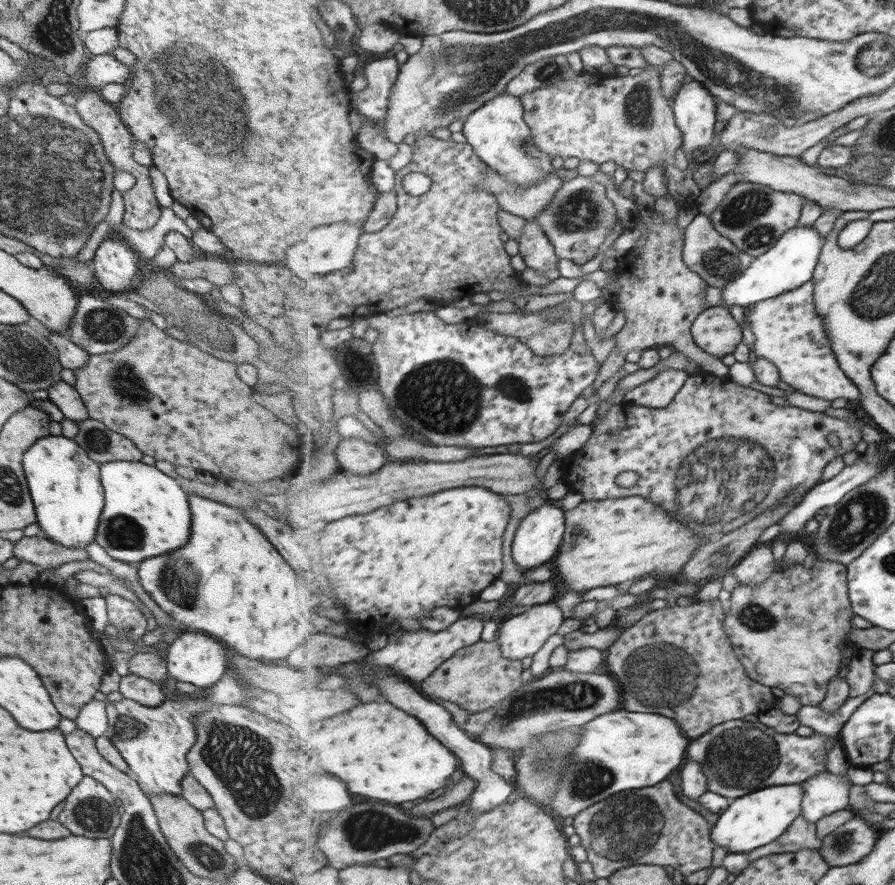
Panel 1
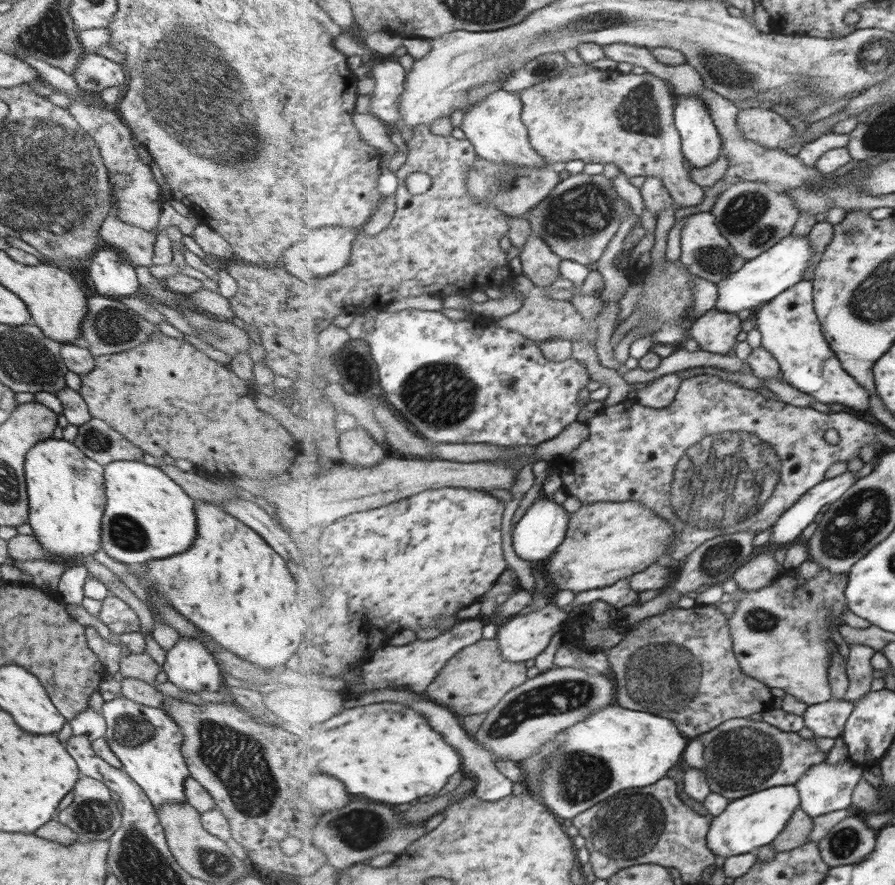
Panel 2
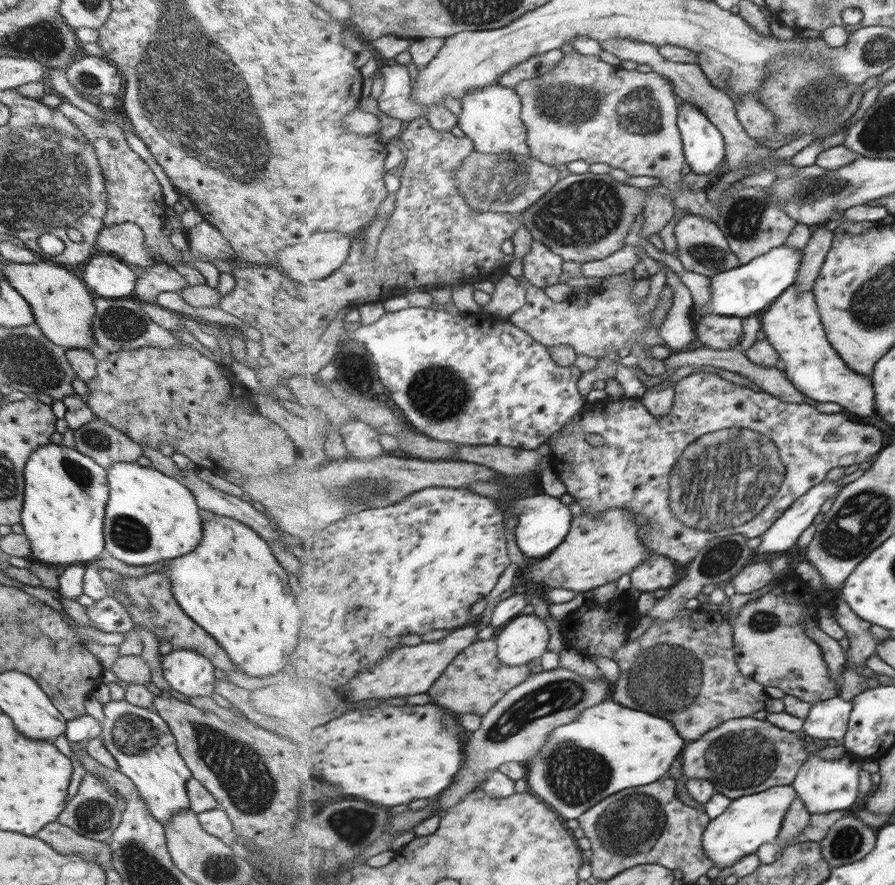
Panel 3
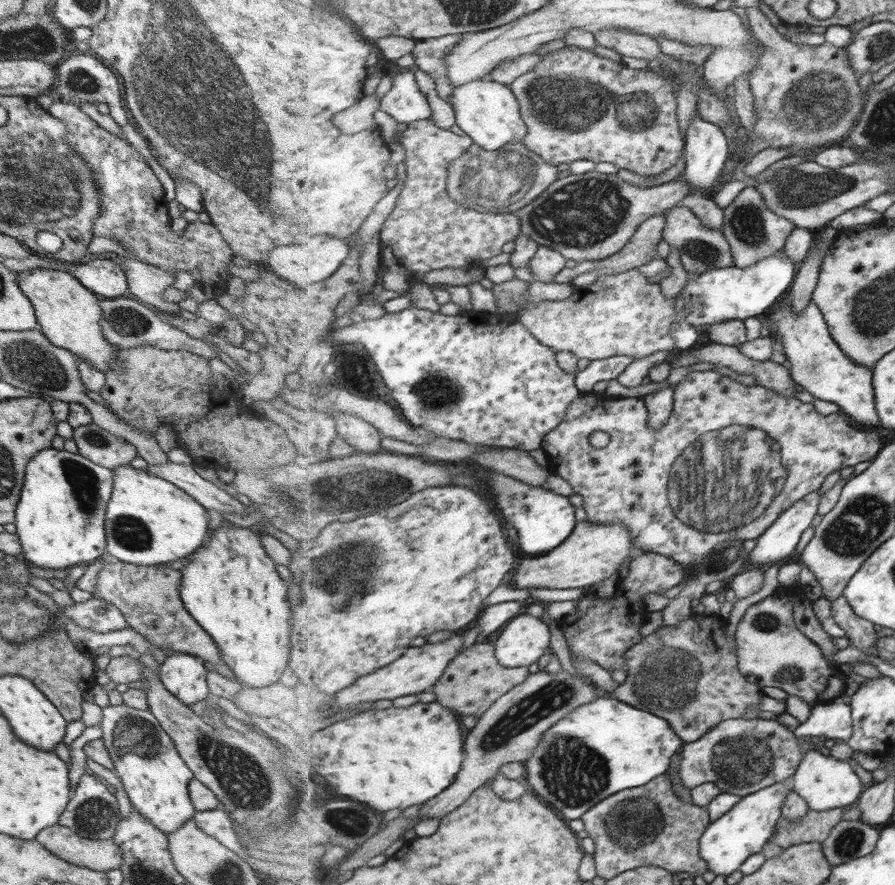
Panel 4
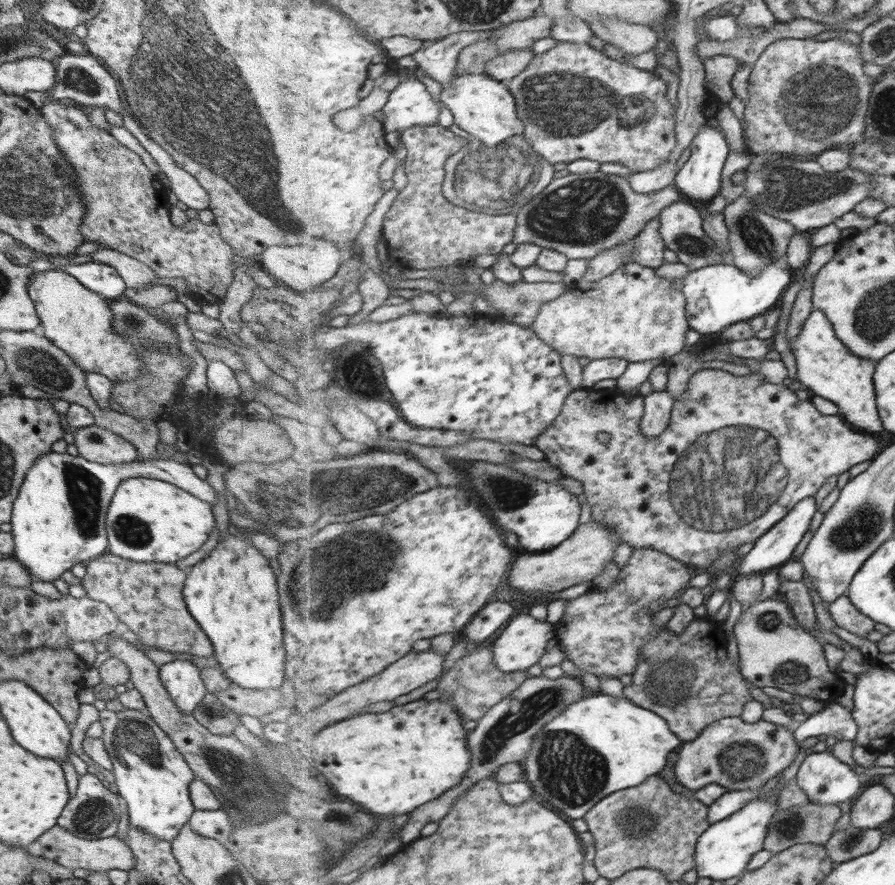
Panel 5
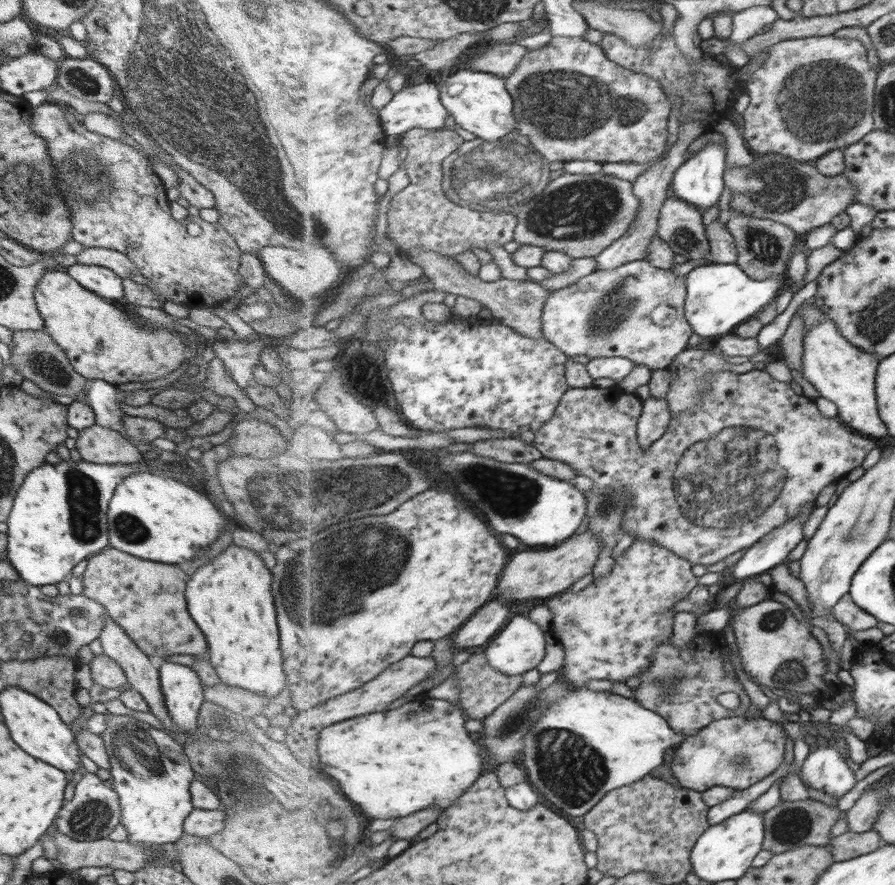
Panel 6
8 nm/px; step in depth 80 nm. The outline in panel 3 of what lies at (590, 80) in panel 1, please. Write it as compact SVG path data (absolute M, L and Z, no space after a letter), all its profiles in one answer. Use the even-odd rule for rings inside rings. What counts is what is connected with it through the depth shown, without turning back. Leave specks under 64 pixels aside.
M574 49L571 54L563 54L562 62L555 69L538 78L524 80L515 90L522 98L522 120L528 128L530 151L541 162L555 167L576 160L586 160L589 164L603 162L627 171L630 176L653 176L660 179L660 185L676 190L674 204L678 209L687 209L713 222L720 217L720 205L711 204L704 189L680 189L685 178L683 140L677 126L680 98L674 92L673 83L663 75L653 70L647 73L625 70Z

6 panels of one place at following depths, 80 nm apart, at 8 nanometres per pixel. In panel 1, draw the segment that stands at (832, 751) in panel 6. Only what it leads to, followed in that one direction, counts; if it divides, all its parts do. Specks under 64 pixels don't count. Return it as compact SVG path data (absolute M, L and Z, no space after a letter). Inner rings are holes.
M822 772L801 784L805 795L801 804L801 816L811 823L819 823L831 814L850 808L853 781L847 774Z

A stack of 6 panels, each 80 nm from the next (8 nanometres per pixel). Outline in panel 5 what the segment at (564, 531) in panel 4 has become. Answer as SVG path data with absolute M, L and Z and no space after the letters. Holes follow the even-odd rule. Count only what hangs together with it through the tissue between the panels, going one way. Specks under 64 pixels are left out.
M471 462L469 464L469 478L473 482L473 488L477 490L477 496L483 498L485 506L491 508L489 512L495 514L495 520L499 522L499 526L513 530L513 534L519 538L521 546L531 550L531 552L539 552L539 550L551 550L565 542L582 524L579 522L581 516L581 504L577 495L573 495L563 486L557 485L555 481L545 482L532 476L527 476L512 466L493 462Z

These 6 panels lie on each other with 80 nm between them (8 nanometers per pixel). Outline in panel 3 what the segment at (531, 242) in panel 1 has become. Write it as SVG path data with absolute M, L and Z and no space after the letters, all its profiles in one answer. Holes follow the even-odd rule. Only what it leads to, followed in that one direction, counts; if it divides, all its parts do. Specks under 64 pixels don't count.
M534 240L529 254L522 260L523 276L532 285L547 288L561 282L564 258L555 254L546 244Z

